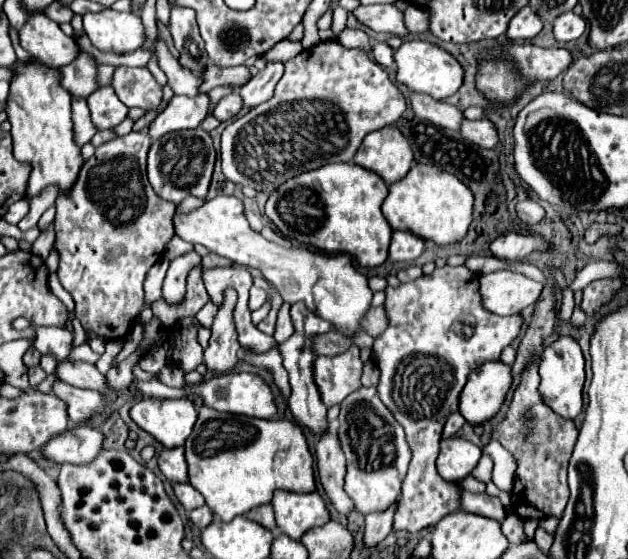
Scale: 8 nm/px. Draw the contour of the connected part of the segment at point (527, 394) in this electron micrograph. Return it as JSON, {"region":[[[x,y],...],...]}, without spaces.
{"region":[[[532,363],[524,375],[522,383],[516,387],[506,419],[494,429],[492,439],[496,439],[504,449],[508,449],[516,461],[516,479],[512,489],[512,505],[518,517],[522,519],[544,519],[562,515],[570,489],[568,483],[562,483],[562,473],[566,473],[568,459],[572,455],[572,447],[576,445],[578,431],[570,419],[562,419],[548,405],[544,405],[538,395],[538,363]]]}

